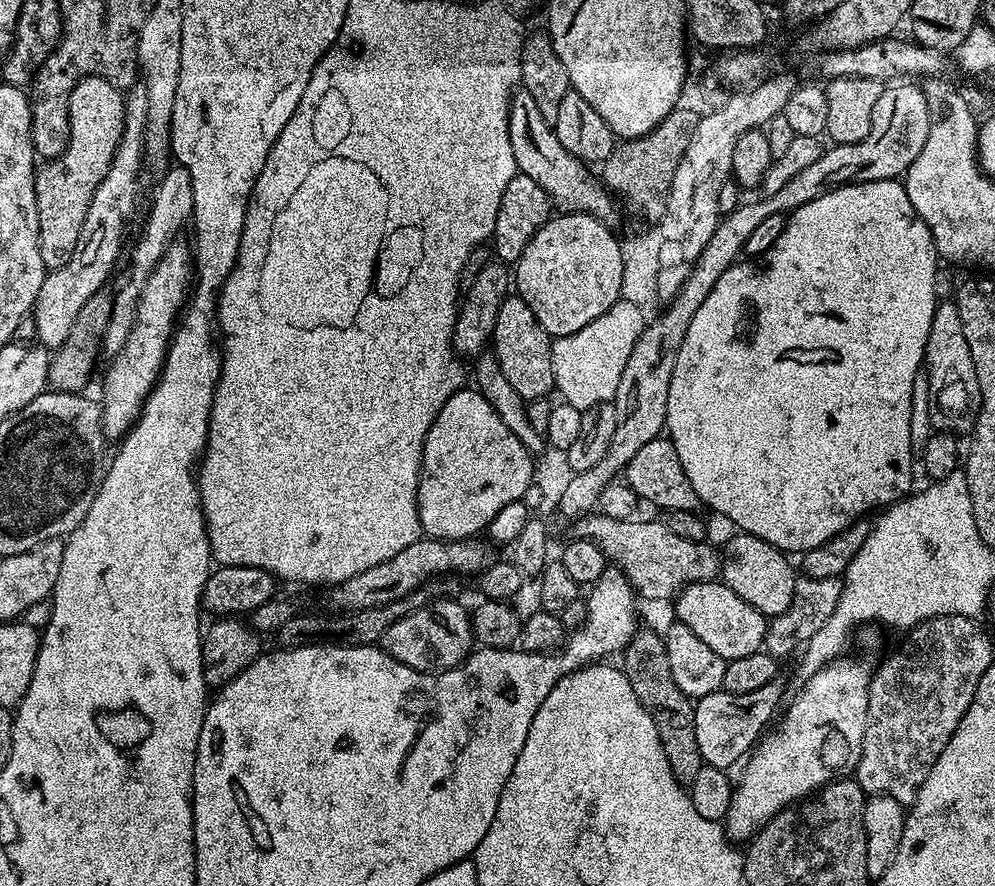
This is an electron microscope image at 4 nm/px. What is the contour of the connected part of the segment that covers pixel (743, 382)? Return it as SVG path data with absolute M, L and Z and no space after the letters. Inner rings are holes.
M899 179L875 180L874 182L862 182L861 184L842 184L831 192L814 198L814 202L806 202L806 206L795 208L788 216L786 230L782 230L782 238L766 250L766 254L755 258L744 258L732 264L714 282L714 290L706 294L706 302L698 306L698 314L690 318L690 330L686 330L686 338L682 338L682 350L678 350L678 362L674 366L674 374L670 378L670 398L666 398L666 436L671 440L674 450L678 450L678 462L682 462L682 470L686 470L686 478L690 478L690 486L694 486L694 494L698 494L701 505L706 509L713 508L720 516L725 516L732 524L737 524L741 533L757 536L766 542L770 542L775 548L779 548L785 554L803 554L809 548L822 546L830 538L834 538L842 530L846 530L854 521L867 517L867 512L875 513L883 510L889 504L901 499L900 490L908 484L908 463L912 460L914 445L910 438L910 414L912 413L912 391L916 377L921 375L924 363L924 351L930 334L932 319L936 313L938 297L935 294L935 276L938 273L938 257L936 255L936 244L932 241L932 232L922 222L922 218L910 206L910 198L906 194L903 183Z

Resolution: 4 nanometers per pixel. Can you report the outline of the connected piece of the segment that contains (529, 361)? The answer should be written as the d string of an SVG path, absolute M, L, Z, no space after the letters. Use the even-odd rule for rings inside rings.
M509 295L498 310L498 318L494 322L490 351L496 356L502 373L507 381L526 402L540 400L548 391L556 388L556 375L552 365L553 337L542 330L538 318L534 318L534 310L526 306L521 296Z

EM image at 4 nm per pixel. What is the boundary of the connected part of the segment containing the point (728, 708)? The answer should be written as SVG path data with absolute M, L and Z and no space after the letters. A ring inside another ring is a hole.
M777 678L766 682L764 686L760 686L752 693L738 693L733 696L731 693L721 690L714 694L706 694L695 701L694 722L698 734L698 746L706 764L728 770L731 769L731 764L738 763L737 765L739 765L751 753L760 737L773 723L782 701L785 699L782 680Z

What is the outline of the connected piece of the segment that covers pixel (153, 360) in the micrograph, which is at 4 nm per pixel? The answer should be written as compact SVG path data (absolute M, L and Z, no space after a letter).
M173 242L141 286L136 321L133 322L125 344L111 357L112 365L104 376L104 400L102 399L100 413L105 441L119 441L128 433L128 429L136 422L140 405L152 393L152 388L160 377L160 369L164 366L172 330L190 295L191 276L192 254L189 245Z

